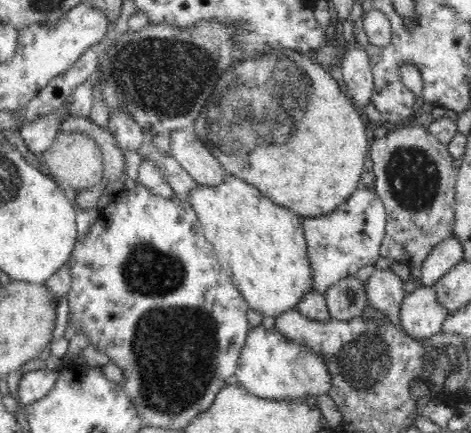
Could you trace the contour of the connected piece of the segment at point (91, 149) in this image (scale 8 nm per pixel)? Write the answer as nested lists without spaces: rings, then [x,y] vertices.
[[[78,131],[60,132],[52,147],[43,152],[49,173],[61,184],[75,190],[92,189],[103,177],[103,155],[99,145],[89,136]]]

